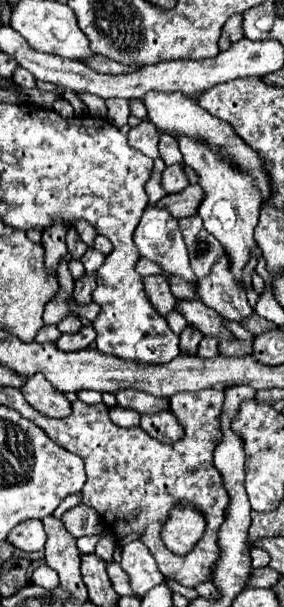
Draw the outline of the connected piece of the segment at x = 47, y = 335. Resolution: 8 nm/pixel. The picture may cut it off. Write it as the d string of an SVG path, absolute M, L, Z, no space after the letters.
M44 326L44 328L38 332L36 342L56 342L60 336L62 336L62 332L58 330L58 326Z

